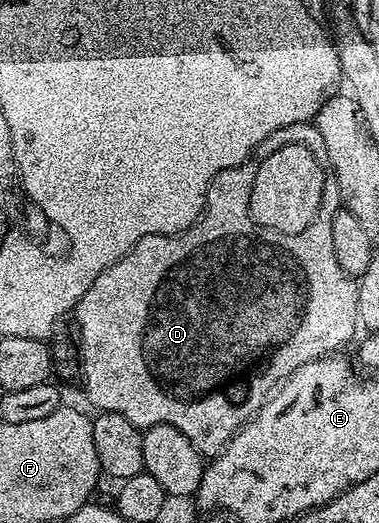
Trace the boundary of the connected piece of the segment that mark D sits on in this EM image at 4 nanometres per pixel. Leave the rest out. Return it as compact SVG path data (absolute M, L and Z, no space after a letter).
M250 159L243 162L242 165L235 167L227 167L227 171L219 171L219 175L215 175L215 179L211 179L209 190L207 191L207 199L205 200L205 209L201 212L201 218L191 227L187 227L181 233L172 235L162 235L156 239L152 237L144 237L139 239L139 243L135 243L135 247L131 247L131 251L127 251L127 255L123 255L123 259L119 259L119 263L115 263L111 268L105 269L95 279L95 283L91 283L91 287L87 287L87 291L83 295L83 299L79 299L76 309L73 310L72 320L77 320L77 349L75 345L75 357L81 360L81 381L85 384L85 393L89 396L89 401L94 405L94 410L102 413L118 413L123 415L123 419L127 419L139 430L150 429L153 425L170 425L171 427L179 427L179 431L183 431L183 435L187 435L191 439L193 446L203 455L216 455L224 449L225 445L233 438L233 434L249 420L253 414L261 410L261 406L265 404L267 398L272 394L273 390L291 375L291 371L295 371L299 367L303 367L303 363L314 361L320 357L327 357L336 354L349 340L353 337L353 332L359 329L357 320L357 281L347 275L347 271L343 271L343 267L339 267L339 259L335 259L335 247L331 244L331 223L338 209L342 208L341 188L335 180L330 180L322 191L321 205L314 216L313 222L298 234L279 234L267 227L257 225L255 219L249 214L249 204L251 203L252 180L255 179L255 173L258 162Z

